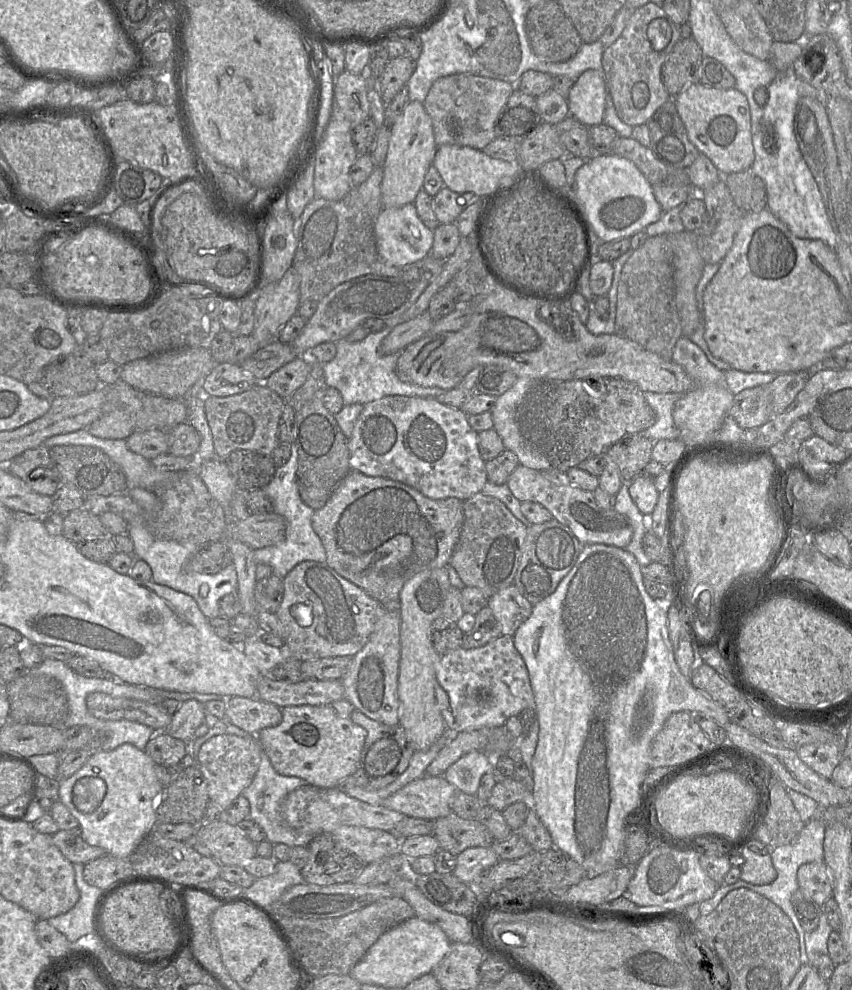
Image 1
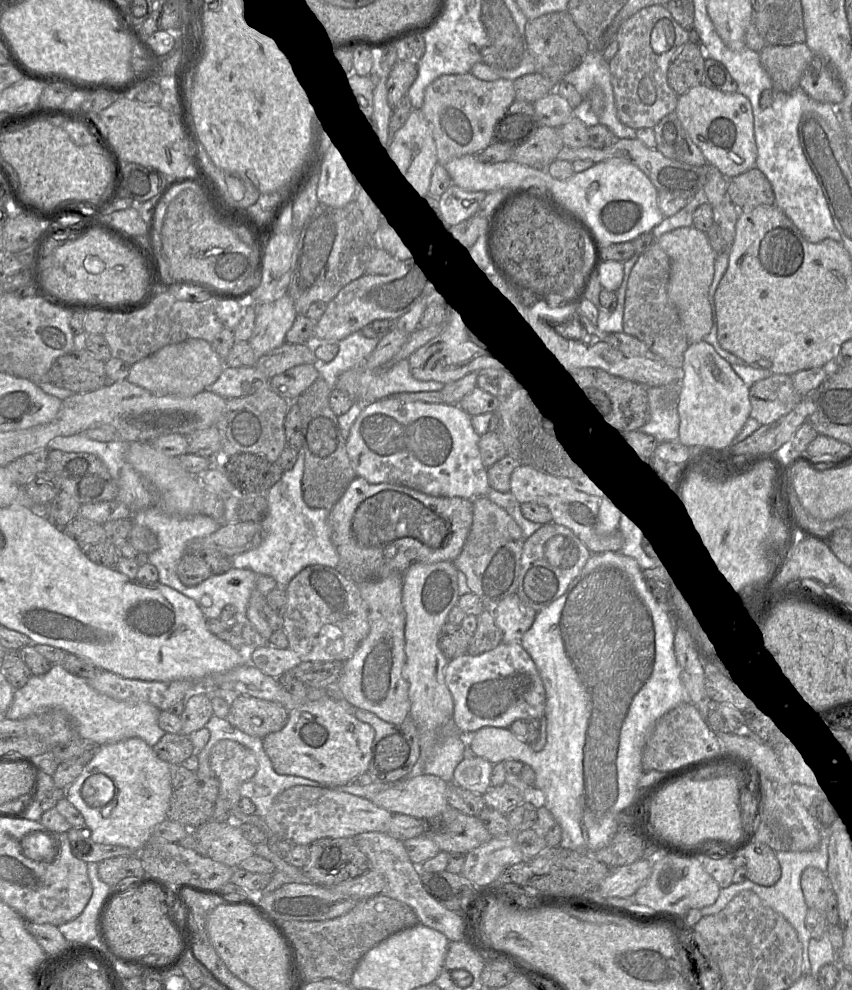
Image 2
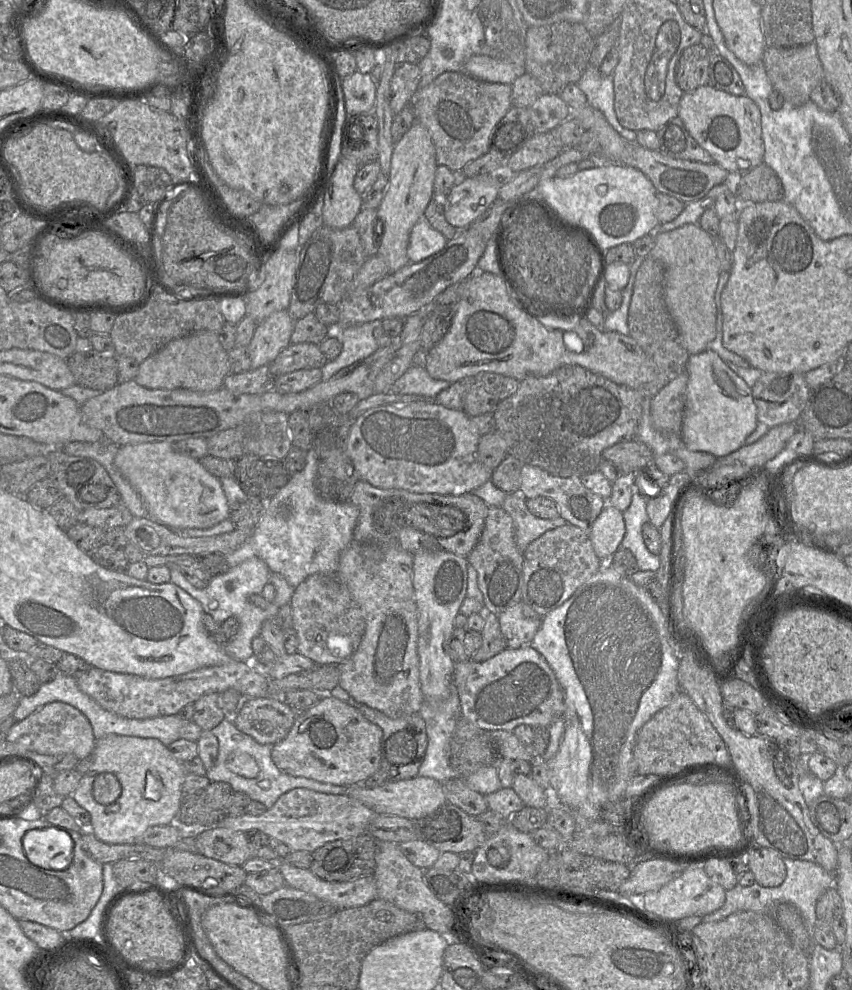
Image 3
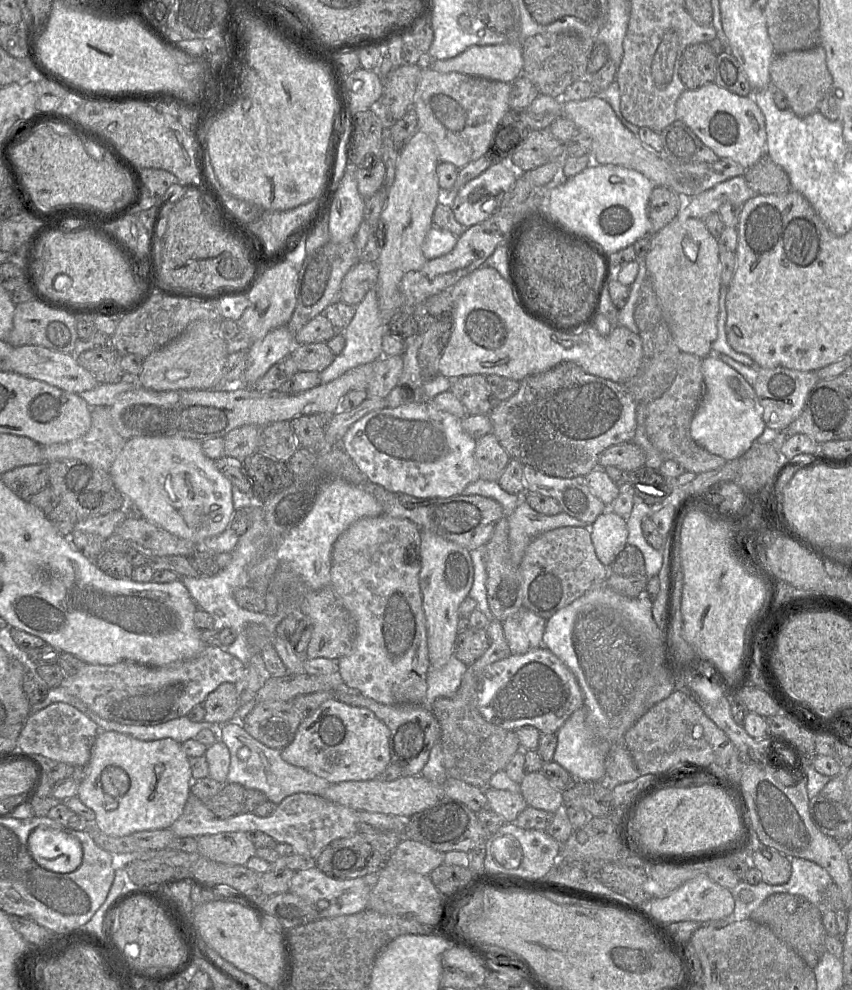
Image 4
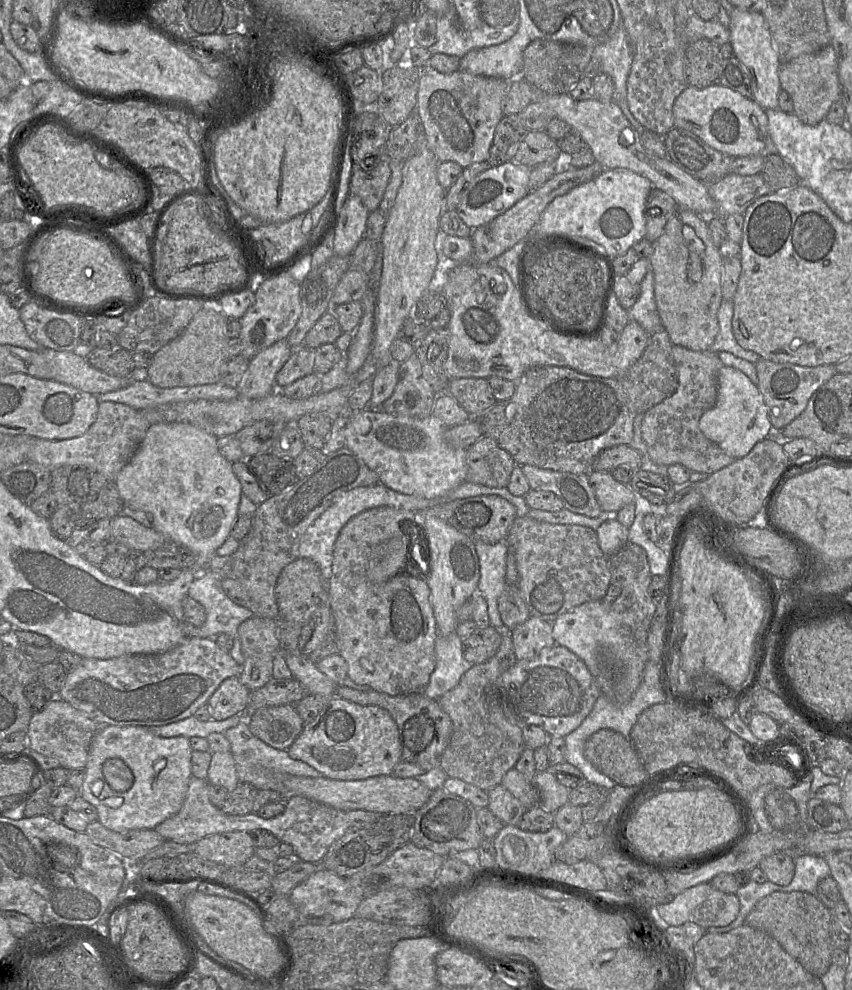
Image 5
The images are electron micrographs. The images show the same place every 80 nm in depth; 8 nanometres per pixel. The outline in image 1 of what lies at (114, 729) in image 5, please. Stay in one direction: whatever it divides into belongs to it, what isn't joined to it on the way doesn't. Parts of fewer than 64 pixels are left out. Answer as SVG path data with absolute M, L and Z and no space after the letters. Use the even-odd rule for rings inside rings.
M124 743L110 751L94 752L76 773L60 780L59 801L76 818L88 844L104 849L108 855L129 858L144 837L154 830L158 823L157 802L164 789L155 772L156 764L144 750Z

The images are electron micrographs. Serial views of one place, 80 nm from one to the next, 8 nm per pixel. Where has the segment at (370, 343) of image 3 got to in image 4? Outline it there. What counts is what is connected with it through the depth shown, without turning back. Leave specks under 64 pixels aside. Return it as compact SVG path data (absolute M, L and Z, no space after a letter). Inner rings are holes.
M376 286L371 288L363 300L356 306L355 315L348 327L338 332L341 332L345 337L345 347L342 352L335 357L334 361L320 373L321 383L328 383L352 368L370 362L376 362L384 356L382 337L388 333L388 325L383 320L379 310Z

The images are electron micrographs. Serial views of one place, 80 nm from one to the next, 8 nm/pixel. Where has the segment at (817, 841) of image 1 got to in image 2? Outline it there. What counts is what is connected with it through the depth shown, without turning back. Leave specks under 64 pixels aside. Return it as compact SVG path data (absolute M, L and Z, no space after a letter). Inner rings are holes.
M821 838L821 842L817 848L809 851L776 851L776 856L781 866L781 878L773 886L760 886L749 879L741 884L732 883L729 887L720 889L719 896L716 902L710 906L706 906L701 909L702 916L709 916L720 912L725 906L740 892L751 890L755 892L762 903L776 912L780 913L795 929L798 939L802 944L803 949L803 962L804 962L804 973L808 971L808 965L810 964L808 947L811 939L810 933L805 926L805 917L808 911L804 894L801 888L801 875L803 871L808 867L815 867L819 870L826 872L828 866L828 848L827 839Z

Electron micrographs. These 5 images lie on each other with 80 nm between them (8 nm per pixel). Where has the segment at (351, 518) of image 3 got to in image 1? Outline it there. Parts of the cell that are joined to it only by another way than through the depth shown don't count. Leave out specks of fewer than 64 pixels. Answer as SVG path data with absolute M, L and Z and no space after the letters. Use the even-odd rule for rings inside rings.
M294 443L291 444L293 448L292 460L281 468L277 468L274 478L264 488L264 491L270 497L273 504L273 512L281 515L286 521L286 534L282 542L260 548L254 549L253 556L256 563L263 563L270 565L273 568L273 574L283 579L296 565L304 561L315 561L320 563L326 562L326 552L324 546L312 528L312 516L314 509L307 506L301 499L296 483L296 469L297 469L297 451Z

